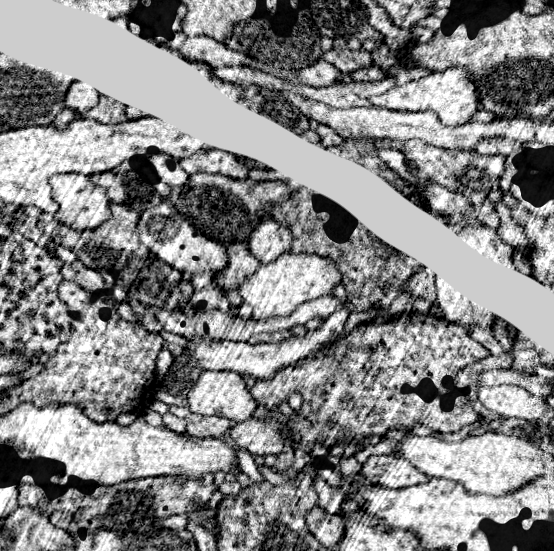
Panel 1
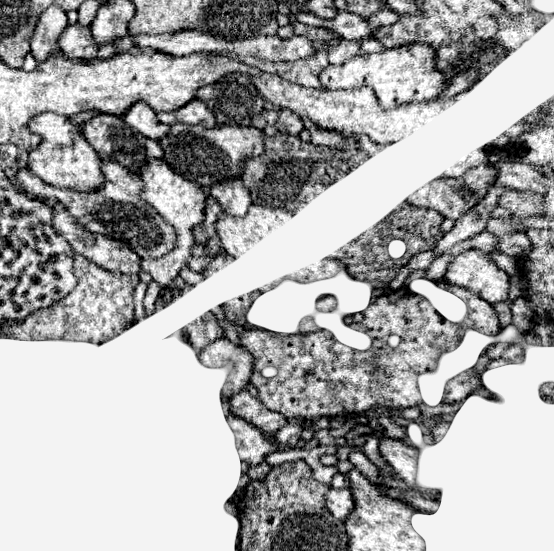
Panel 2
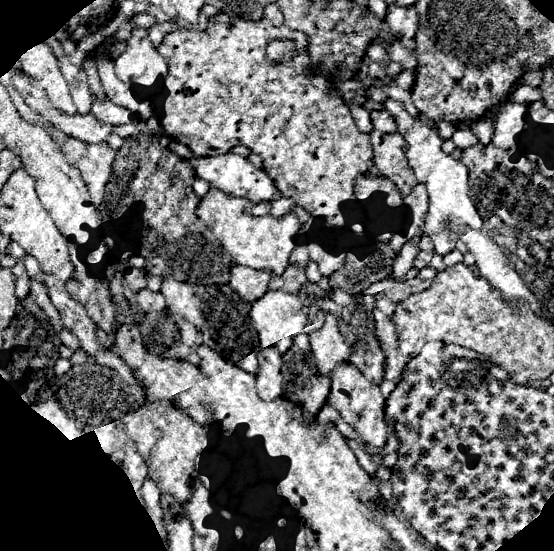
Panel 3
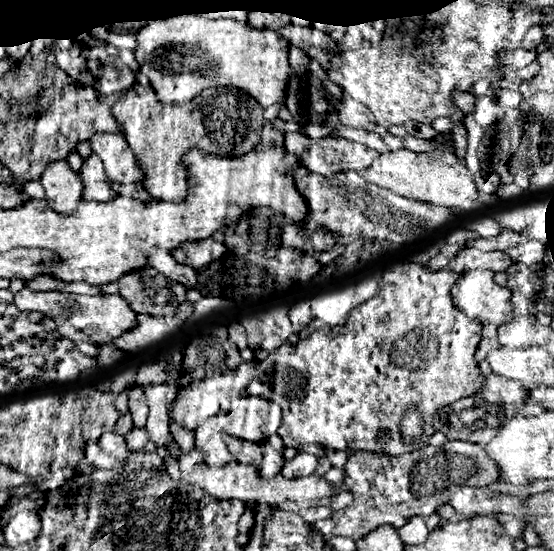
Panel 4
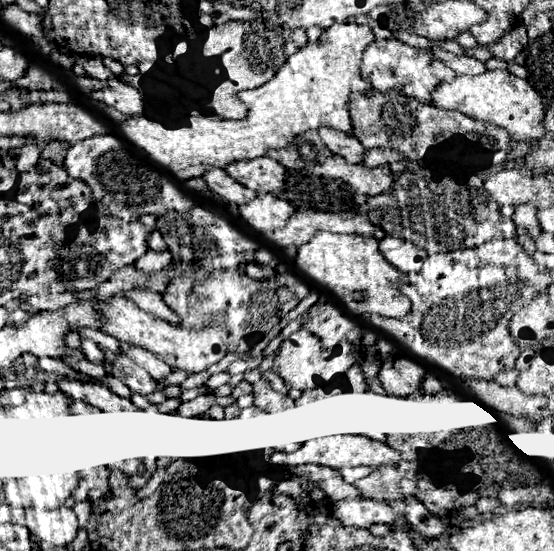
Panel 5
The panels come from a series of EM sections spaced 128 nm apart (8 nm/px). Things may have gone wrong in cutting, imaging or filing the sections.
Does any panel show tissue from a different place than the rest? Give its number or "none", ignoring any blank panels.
none

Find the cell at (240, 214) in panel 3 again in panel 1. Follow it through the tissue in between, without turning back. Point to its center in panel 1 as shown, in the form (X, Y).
(278, 290)

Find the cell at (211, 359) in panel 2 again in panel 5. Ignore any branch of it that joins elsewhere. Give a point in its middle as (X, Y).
(299, 357)

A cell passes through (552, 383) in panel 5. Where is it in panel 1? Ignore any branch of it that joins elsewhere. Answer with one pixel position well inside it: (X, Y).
(513, 402)

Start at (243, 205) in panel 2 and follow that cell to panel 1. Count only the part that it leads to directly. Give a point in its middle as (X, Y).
(268, 241)

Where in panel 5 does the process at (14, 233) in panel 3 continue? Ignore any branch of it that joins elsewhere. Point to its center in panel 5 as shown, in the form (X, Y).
(500, 97)

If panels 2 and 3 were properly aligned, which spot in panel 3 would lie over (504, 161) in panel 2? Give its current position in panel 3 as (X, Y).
(36, 144)

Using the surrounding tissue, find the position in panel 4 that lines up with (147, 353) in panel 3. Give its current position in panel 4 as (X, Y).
(239, 191)

